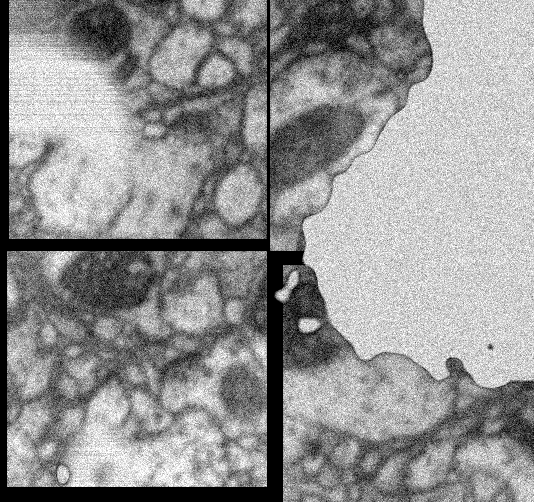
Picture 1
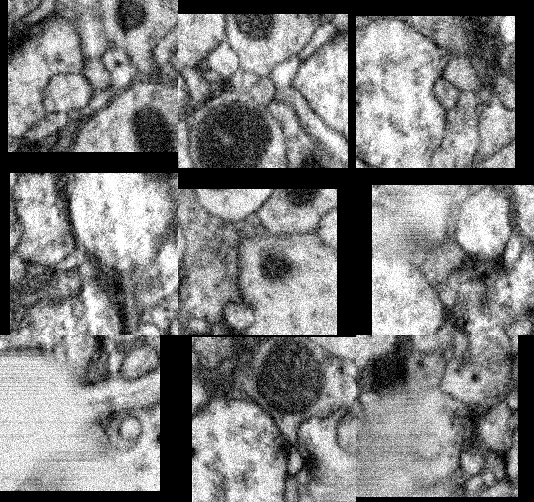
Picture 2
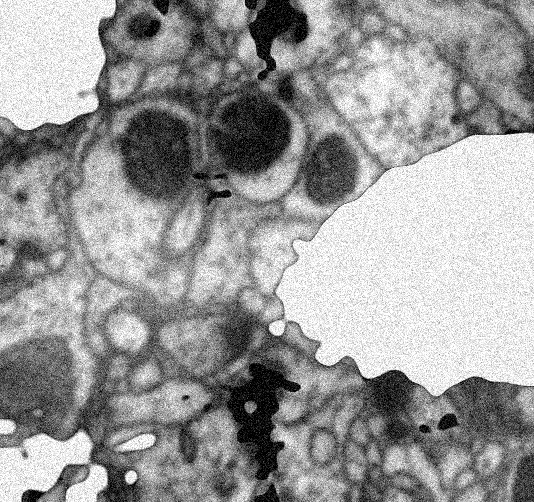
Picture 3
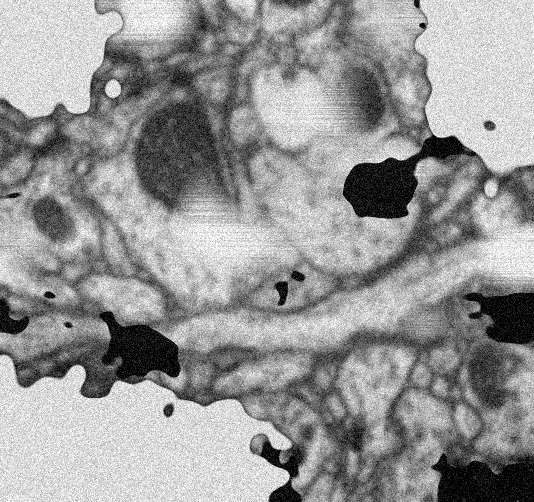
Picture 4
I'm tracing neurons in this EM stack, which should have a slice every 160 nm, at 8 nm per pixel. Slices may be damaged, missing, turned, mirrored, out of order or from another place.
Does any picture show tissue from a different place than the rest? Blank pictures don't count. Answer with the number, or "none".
none

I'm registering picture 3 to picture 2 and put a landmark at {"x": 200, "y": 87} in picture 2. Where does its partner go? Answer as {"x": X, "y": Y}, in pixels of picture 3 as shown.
{"x": 218, "y": 79}

